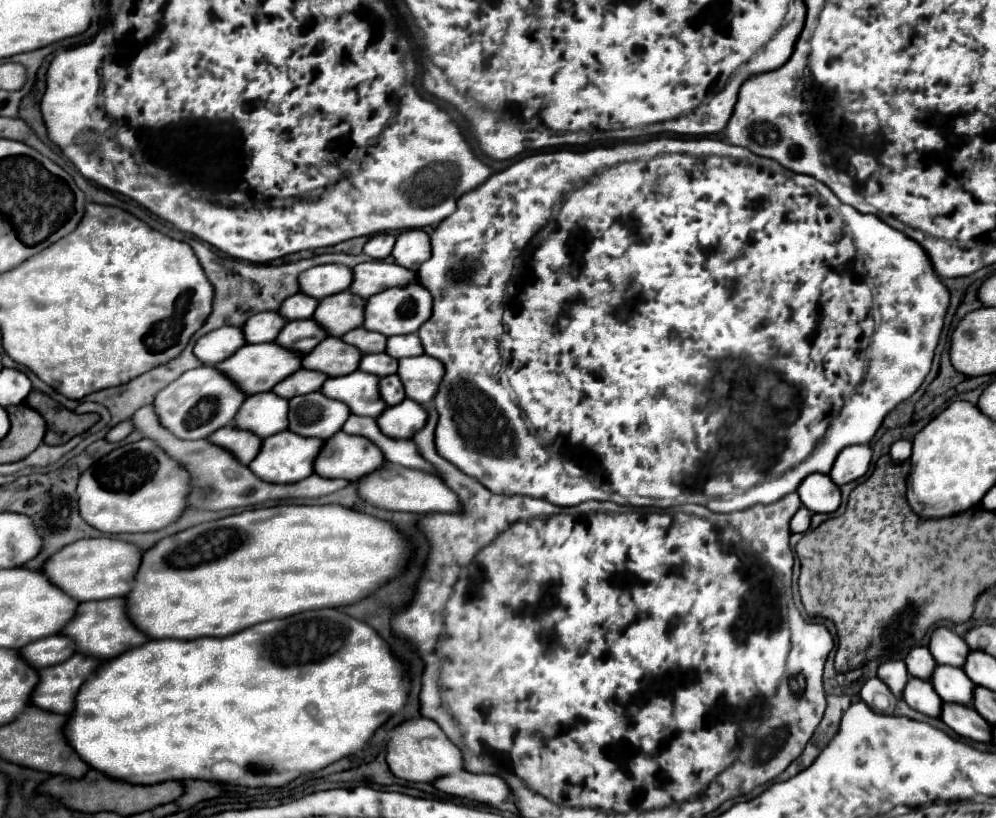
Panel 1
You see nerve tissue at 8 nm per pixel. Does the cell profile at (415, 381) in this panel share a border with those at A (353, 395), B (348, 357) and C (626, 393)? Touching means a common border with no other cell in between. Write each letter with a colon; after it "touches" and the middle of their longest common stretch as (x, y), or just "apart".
A: apart
B: apart
C: touches (442, 374)

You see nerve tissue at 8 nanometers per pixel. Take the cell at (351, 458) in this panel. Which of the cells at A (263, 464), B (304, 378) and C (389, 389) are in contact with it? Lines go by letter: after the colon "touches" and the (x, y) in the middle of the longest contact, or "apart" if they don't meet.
A: touches (316, 456)
B: apart
C: apart

